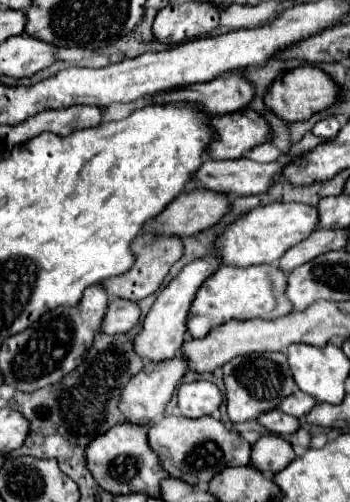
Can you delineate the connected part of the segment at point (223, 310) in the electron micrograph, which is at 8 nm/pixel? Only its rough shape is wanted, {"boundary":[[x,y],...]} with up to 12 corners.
{"boundary":[[273,264],[221,266],[199,288],[187,330],[293,310]]}

